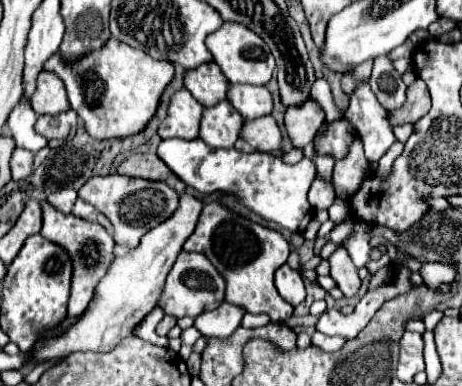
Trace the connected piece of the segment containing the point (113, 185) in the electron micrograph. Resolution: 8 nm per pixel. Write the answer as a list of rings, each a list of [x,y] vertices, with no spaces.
[[[118,173],[88,179],[78,191],[78,195],[110,219],[110,223],[116,229],[116,243],[126,245],[128,249],[134,249],[146,231],[166,221],[178,207],[178,193],[166,183],[124,177]]]

